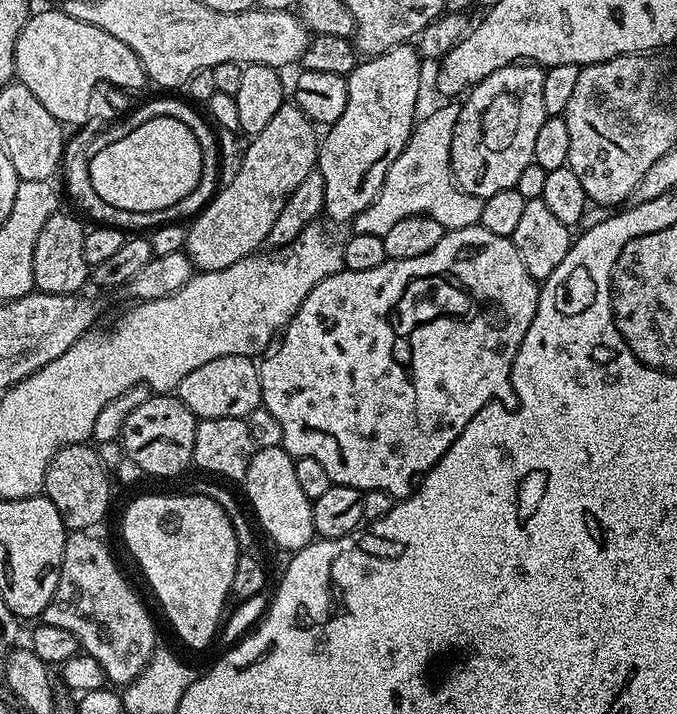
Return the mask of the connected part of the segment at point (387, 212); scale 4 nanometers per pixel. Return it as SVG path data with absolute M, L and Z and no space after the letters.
M444 102L441 108L434 109L429 116L421 115L417 119L402 154L394 158L394 166L390 166L386 182L382 182L382 190L372 205L351 221L352 232L383 237L386 230L392 229L397 222L402 222L402 218L411 216L429 216L446 230L475 228L479 225L483 199L460 189L450 166L450 138L454 134L459 113L459 103Z

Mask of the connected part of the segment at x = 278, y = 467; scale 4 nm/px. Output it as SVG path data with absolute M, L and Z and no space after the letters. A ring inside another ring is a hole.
M276 446L276 448L257 447L255 451L253 451L252 457L250 458L250 466L246 470L242 481L244 492L248 495L249 502L252 503L250 512L254 517L255 523L257 525L260 523L261 526L264 527L265 534L268 535L278 547L285 548L288 554L299 552L301 548L305 548L307 544L312 543L314 539L312 530L312 501L308 500L306 493L300 489L298 478L294 474L295 465L296 460L283 446Z

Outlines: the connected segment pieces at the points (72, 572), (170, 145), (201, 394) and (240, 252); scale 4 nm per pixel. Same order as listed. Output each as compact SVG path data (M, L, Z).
M88 530L68 532L58 590L54 590L54 598L50 606L46 606L42 620L74 634L81 649L94 657L113 685L127 686L142 674L158 648L156 628L147 606L136 597L135 590L120 573L111 550L92 535L96 534Z
M152 120L140 132L132 132L128 140L112 144L108 152L100 152L96 164L92 164L92 180L96 180L96 192L104 200L120 204L120 208L164 208L164 204L172 204L172 200L180 200L180 196L199 189L200 152L196 152L196 140L188 136L184 124Z
M227 356L214 358L214 362L206 362L198 366L182 378L175 395L195 415L197 421L210 418L238 418L243 420L251 417L251 412L261 407L262 386L260 385L260 370L257 361L251 356Z
M285 102L274 114L274 118L270 118L268 123L257 136L251 137L246 150L246 158L242 158L242 170L238 170L238 174L234 177L234 182L223 185L219 190L220 193L209 202L208 205L199 209L198 215L187 225L188 237L184 243L184 252L189 260L192 261L193 269L201 272L213 272L214 270L226 270L226 266L234 266L234 262L238 262L242 258L253 255L267 241L270 234L270 226L274 226L274 222L278 222L278 214L282 214L282 206L286 206L286 198L290 198L290 194L294 194L294 190L298 190L299 184L314 171L318 164L318 128L313 124L310 117L295 104L295 102Z

